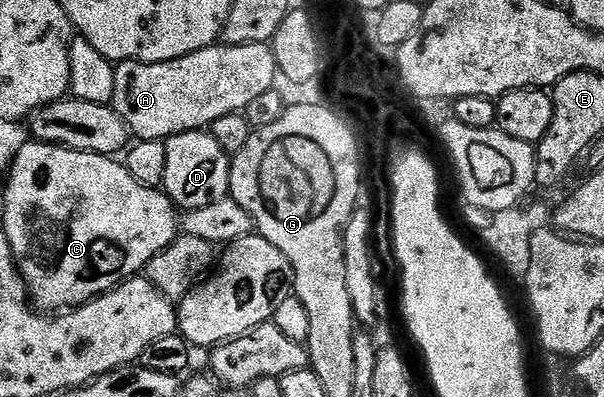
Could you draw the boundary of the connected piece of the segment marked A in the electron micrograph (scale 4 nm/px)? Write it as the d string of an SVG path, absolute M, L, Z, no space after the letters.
M217 43L166 63L119 62L111 106L122 115L133 138L165 142L176 133L207 130L222 115L247 110L249 103L274 88L276 81L278 70L271 44Z

